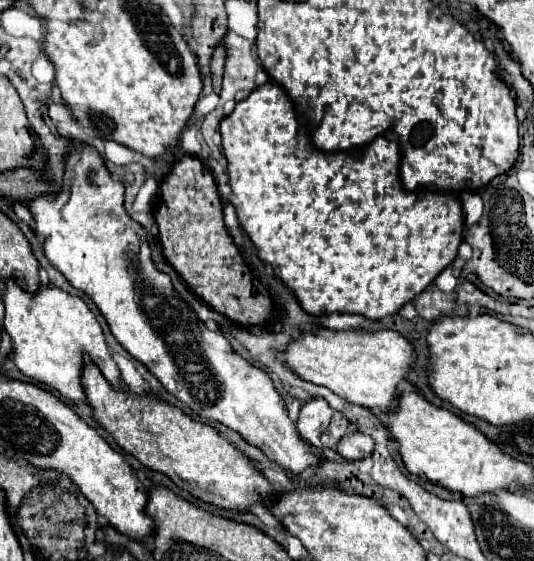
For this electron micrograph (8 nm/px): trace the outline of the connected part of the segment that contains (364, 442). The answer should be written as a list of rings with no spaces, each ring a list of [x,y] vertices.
[[[350,432],[340,438],[336,444],[336,452],[346,460],[358,460],[370,456],[374,450],[374,440],[362,432]]]

